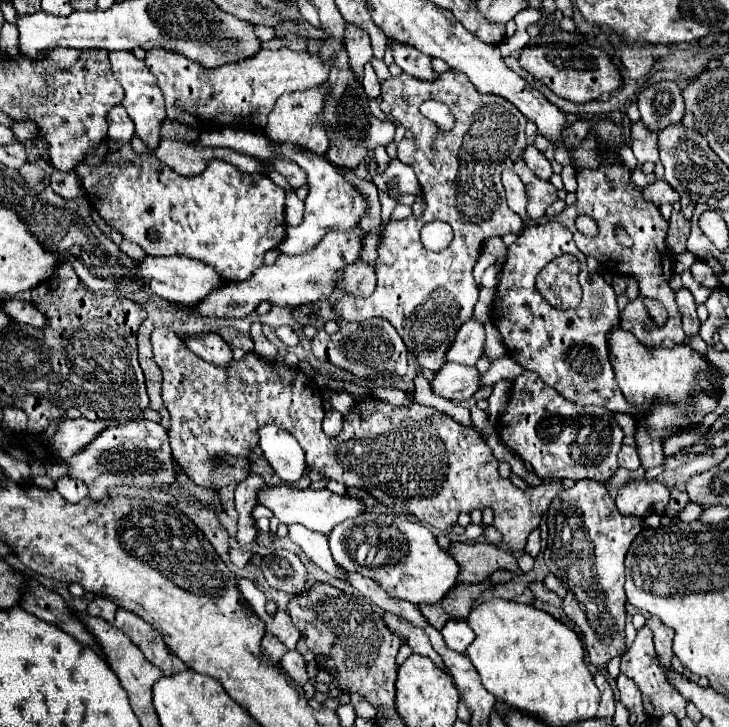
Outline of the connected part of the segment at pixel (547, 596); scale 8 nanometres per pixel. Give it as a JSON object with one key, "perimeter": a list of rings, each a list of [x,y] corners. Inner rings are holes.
{"perimeter":[[[533,582],[529,588],[533,590],[535,598],[539,598],[539,600],[543,600],[543,602],[549,602],[549,604],[553,604],[553,606],[561,606],[561,598],[559,598],[555,592],[551,592],[549,588],[545,588],[543,582]]]}

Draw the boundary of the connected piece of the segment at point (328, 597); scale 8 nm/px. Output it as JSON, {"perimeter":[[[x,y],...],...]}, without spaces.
{"perimeter":[[[317,584],[313,586],[311,590],[303,592],[303,594],[297,594],[287,612],[291,614],[291,620],[293,624],[297,626],[299,632],[305,634],[307,638],[307,646],[311,648],[311,652],[315,656],[329,656],[333,658],[335,666],[337,666],[337,674],[333,676],[335,678],[335,684],[339,688],[347,686],[349,690],[353,692],[359,692],[361,696],[365,696],[375,708],[377,706],[391,706],[395,704],[395,680],[397,680],[397,664],[395,664],[395,656],[399,652],[399,638],[385,626],[381,614],[377,612],[377,608],[365,600],[363,596],[351,596],[351,594],[345,594],[343,590],[337,590],[329,584]]]}

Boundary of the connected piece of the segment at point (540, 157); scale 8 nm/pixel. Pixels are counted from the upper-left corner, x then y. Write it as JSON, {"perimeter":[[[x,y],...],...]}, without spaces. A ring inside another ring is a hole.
{"perimeter":[[[527,146],[523,158],[525,158],[525,164],[529,166],[529,170],[531,170],[533,174],[537,174],[541,180],[549,180],[549,178],[553,176],[553,168],[551,168],[549,160],[547,160],[545,154],[543,154],[541,150],[537,150],[535,146]]]}

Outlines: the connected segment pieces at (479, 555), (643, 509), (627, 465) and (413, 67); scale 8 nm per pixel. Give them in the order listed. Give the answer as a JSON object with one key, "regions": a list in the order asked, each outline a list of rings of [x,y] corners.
{"regions":[[[[453,542],[447,550],[459,564],[459,582],[477,584],[485,582],[495,570],[517,570],[517,560],[511,552],[505,552],[493,544],[477,542],[477,544],[461,544]]],[[[631,480],[631,482],[627,482],[625,486],[619,488],[619,494],[617,494],[617,500],[615,502],[617,502],[617,508],[619,508],[619,512],[623,516],[633,514],[633,516],[645,518],[645,516],[649,516],[653,512],[663,514],[665,506],[669,504],[669,488],[663,486],[657,480]]],[[[623,446],[619,452],[619,466],[625,470],[637,470],[639,468],[639,456],[633,446]]],[[[391,44],[395,64],[401,66],[401,70],[409,76],[415,76],[419,80],[437,80],[437,72],[431,66],[431,56],[425,56],[423,52],[417,52],[417,48],[409,44]]]]}

